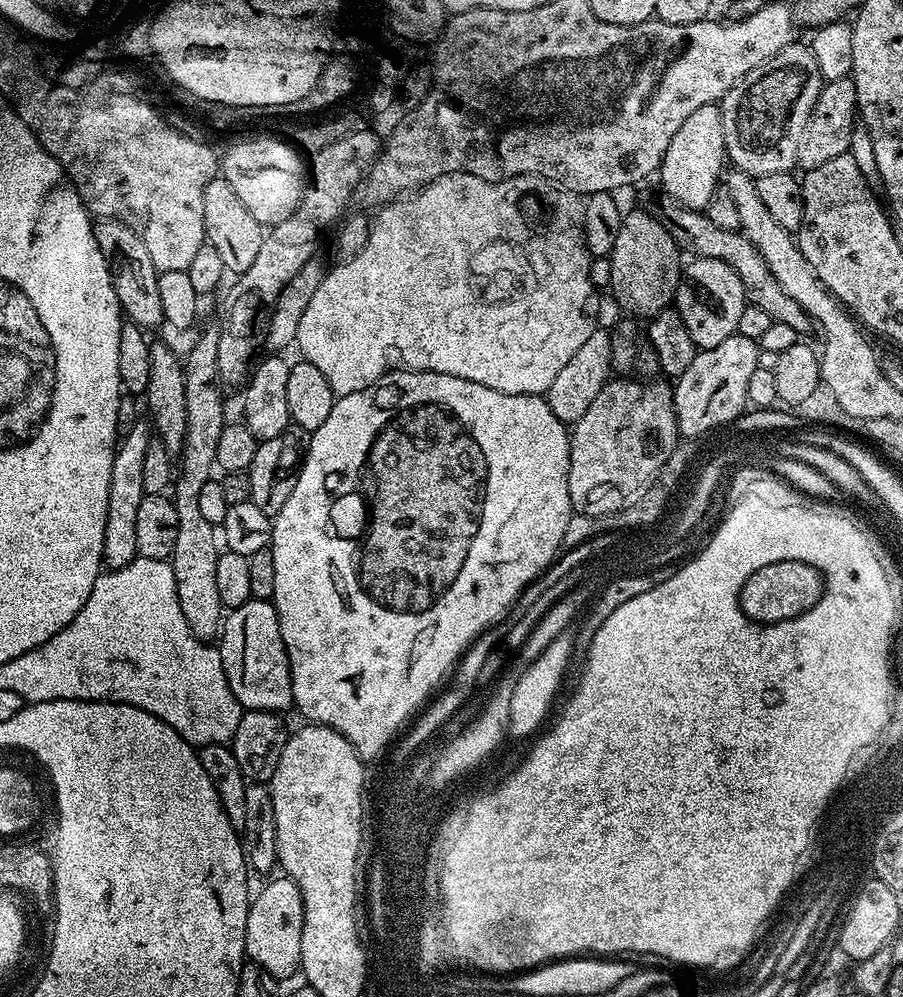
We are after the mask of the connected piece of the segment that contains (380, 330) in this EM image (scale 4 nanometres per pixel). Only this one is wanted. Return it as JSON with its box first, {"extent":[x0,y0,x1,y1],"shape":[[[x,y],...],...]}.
{"extent":[295,172,594,397],"shape":[[[455,172],[453,176],[443,176],[437,180],[433,180],[420,191],[405,195],[403,198],[393,200],[391,204],[383,205],[371,217],[368,225],[368,241],[362,250],[358,250],[358,254],[354,254],[349,260],[341,260],[335,265],[336,269],[329,271],[324,277],[324,281],[318,286],[318,290],[314,290],[314,298],[310,298],[310,302],[306,306],[306,310],[302,313],[302,320],[298,322],[296,330],[295,347],[300,347],[299,355],[303,359],[308,360],[311,364],[318,368],[319,373],[326,378],[326,382],[330,382],[330,390],[333,397],[345,396],[346,394],[354,394],[354,390],[362,390],[366,386],[370,386],[378,377],[383,376],[385,372],[395,372],[403,370],[405,372],[437,372],[438,374],[454,374],[454,378],[466,378],[466,382],[478,382],[478,386],[490,386],[490,390],[498,390],[502,394],[522,394],[523,396],[544,396],[547,393],[550,382],[554,382],[554,378],[558,378],[558,373],[562,370],[562,366],[566,366],[566,362],[570,362],[570,358],[574,358],[574,353],[580,349],[586,342],[586,338],[590,338],[590,334],[594,331],[594,324],[588,317],[588,303],[592,300],[592,264],[593,257],[588,255],[588,249],[584,246],[584,240],[516,240],[516,244],[520,244],[520,248],[524,248],[524,252],[528,252],[528,260],[532,260],[532,268],[536,268],[536,277],[540,280],[540,292],[535,292],[533,296],[522,300],[517,304],[505,307],[483,307],[476,306],[470,302],[470,293],[464,288],[464,264],[467,263],[468,256],[471,256],[475,248],[479,248],[479,244],[488,241],[488,196],[520,196],[520,184],[507,184],[505,180],[483,180],[474,174],[466,174],[465,172]]]}

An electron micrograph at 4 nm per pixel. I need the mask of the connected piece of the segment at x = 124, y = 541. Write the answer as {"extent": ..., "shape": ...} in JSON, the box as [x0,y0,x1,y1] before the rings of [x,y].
{"extent":[104,422,154,570],"shape":[[[138,422],[128,434],[119,441],[110,486],[110,506],[108,507],[108,539],[104,542],[104,564],[109,569],[119,570],[136,559],[136,539],[138,538],[138,506],[144,501],[142,469],[146,459],[146,446],[154,438],[147,423]]]}

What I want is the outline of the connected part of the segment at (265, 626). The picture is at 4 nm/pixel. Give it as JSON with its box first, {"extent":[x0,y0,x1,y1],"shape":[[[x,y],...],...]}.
{"extent":[218,599,293,714],"shape":[[[251,599],[241,608],[235,609],[227,617],[222,633],[222,639],[218,644],[220,665],[228,679],[230,690],[240,707],[250,712],[272,712],[284,714],[287,708],[293,707],[292,702],[292,671],[286,654],[286,646],[282,642],[282,630],[278,622],[275,604],[266,600]]]}

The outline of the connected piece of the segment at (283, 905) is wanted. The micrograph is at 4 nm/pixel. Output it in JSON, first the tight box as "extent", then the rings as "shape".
{"extent":[244,878,304,981],"shape":[[[279,878],[272,880],[260,893],[255,893],[254,899],[248,906],[248,918],[246,920],[246,946],[244,955],[255,967],[269,972],[277,980],[287,981],[287,976],[292,976],[301,971],[300,955],[302,954],[302,926],[304,925],[304,903],[300,888],[292,880]]]}

